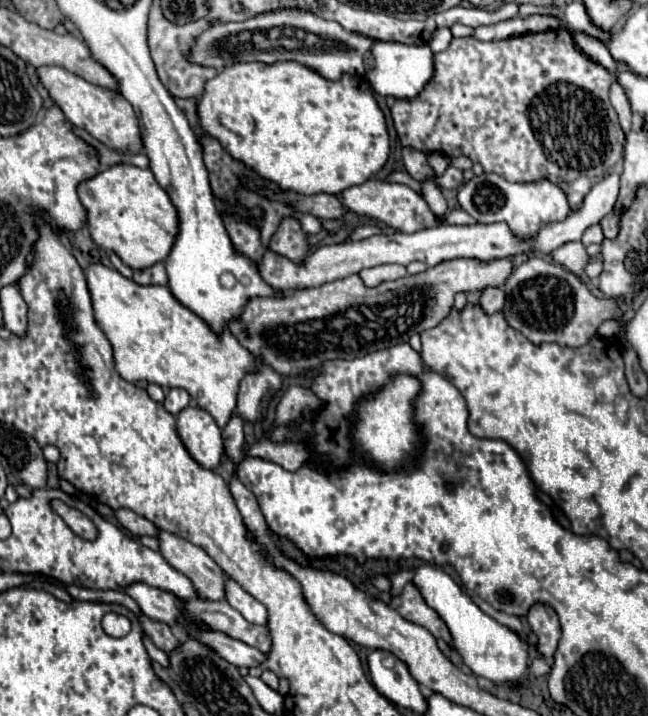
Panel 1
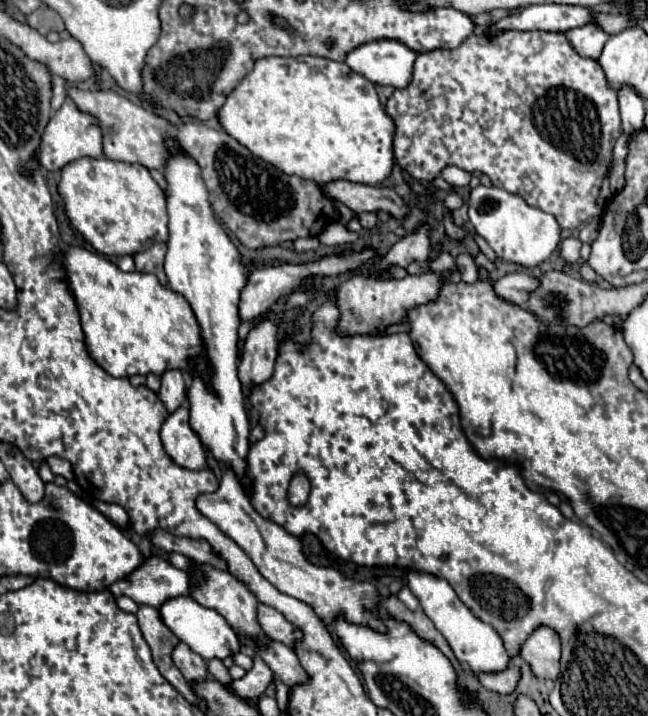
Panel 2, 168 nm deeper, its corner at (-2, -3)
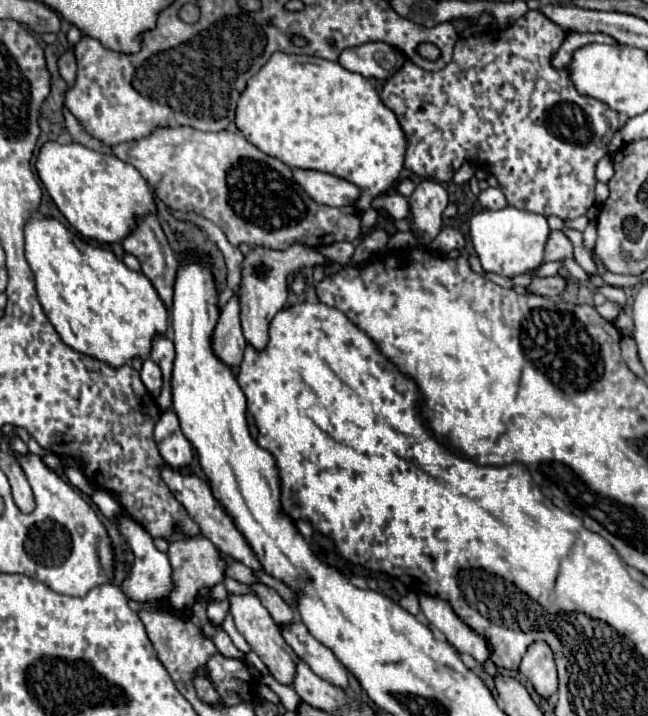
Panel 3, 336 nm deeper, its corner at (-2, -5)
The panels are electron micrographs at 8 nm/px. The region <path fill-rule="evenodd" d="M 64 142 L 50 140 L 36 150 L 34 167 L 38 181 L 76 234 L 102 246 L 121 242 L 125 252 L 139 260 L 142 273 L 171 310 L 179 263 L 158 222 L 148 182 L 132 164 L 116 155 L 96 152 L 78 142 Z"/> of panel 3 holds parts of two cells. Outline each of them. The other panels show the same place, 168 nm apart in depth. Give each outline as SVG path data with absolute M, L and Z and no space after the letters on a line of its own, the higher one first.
M50 140L44 142L40 148L36 150L34 155L34 167L36 168L36 177L39 182L43 183L43 187L58 210L62 212L67 222L72 226L76 234L90 242L109 246L111 244L121 242L124 237L128 236L136 227L141 218L146 216L150 211L156 211L155 201L153 200L153 191L148 182L142 178L142 175L128 161L123 161L116 155L96 152L87 146L78 142L66 140L63 141Z
M155 211L146 213L146 216L141 218L136 224L134 230L132 230L128 236L124 237L124 240L121 240L121 245L127 254L132 254L132 256L139 260L142 273L152 282L152 286L156 289L158 296L160 296L166 308L171 310L173 303L173 286L179 263L176 261L176 258L174 258L173 250L170 248L170 245L168 245L168 240L158 221L159 219Z

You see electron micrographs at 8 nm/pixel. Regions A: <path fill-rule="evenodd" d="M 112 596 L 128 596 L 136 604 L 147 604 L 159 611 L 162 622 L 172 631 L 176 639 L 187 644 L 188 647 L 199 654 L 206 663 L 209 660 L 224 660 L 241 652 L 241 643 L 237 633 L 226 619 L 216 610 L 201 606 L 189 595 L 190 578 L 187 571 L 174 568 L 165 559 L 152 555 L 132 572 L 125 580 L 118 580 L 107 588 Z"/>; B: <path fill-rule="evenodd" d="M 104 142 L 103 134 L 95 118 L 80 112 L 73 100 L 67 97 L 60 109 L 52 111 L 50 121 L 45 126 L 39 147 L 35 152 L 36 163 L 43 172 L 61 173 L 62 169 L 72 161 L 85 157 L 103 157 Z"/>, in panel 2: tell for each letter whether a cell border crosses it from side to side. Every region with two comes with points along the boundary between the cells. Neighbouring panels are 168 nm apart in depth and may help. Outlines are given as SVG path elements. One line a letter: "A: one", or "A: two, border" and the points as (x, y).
A: two, border (188, 595), (168, 597), (156, 608)
B: one

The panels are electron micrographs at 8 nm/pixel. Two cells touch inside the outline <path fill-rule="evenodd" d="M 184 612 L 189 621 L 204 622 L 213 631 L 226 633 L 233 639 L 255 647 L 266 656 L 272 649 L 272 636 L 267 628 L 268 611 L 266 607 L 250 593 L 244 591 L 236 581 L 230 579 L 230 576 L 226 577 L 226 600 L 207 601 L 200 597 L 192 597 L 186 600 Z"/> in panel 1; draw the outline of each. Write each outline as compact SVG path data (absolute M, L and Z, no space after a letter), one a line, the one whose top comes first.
M226 577L226 601L251 624L267 626L268 611L260 601L244 591L236 581Z
M192 597L186 600L184 612L189 621L204 622L213 631L226 633L233 639L255 647L266 656L272 649L272 636L267 626L249 623L226 600L207 601Z

